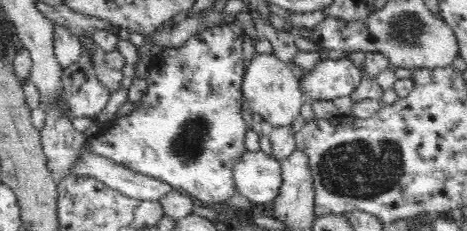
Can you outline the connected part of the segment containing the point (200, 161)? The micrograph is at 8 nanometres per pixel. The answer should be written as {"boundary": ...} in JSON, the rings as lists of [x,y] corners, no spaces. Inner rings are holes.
{"boundary":[[[230,23],[226,25],[208,27],[201,33],[194,35],[186,40],[184,45],[178,45],[178,47],[164,48],[158,53],[158,61],[152,69],[147,69],[145,76],[147,87],[146,92],[138,101],[136,108],[128,115],[116,116],[112,121],[111,126],[107,129],[106,133],[96,135],[85,144],[88,151],[111,157],[118,163],[123,163],[126,167],[133,169],[135,172],[144,173],[155,177],[164,183],[167,183],[174,190],[184,193],[190,196],[198,204],[204,203],[204,205],[218,205],[218,203],[226,203],[230,197],[238,194],[237,185],[233,176],[235,167],[240,163],[241,157],[248,152],[245,144],[248,125],[242,118],[242,108],[244,102],[242,99],[242,92],[240,92],[240,81],[242,75],[244,75],[245,67],[245,53],[243,50],[244,38],[246,37],[242,25],[237,23]]]}

